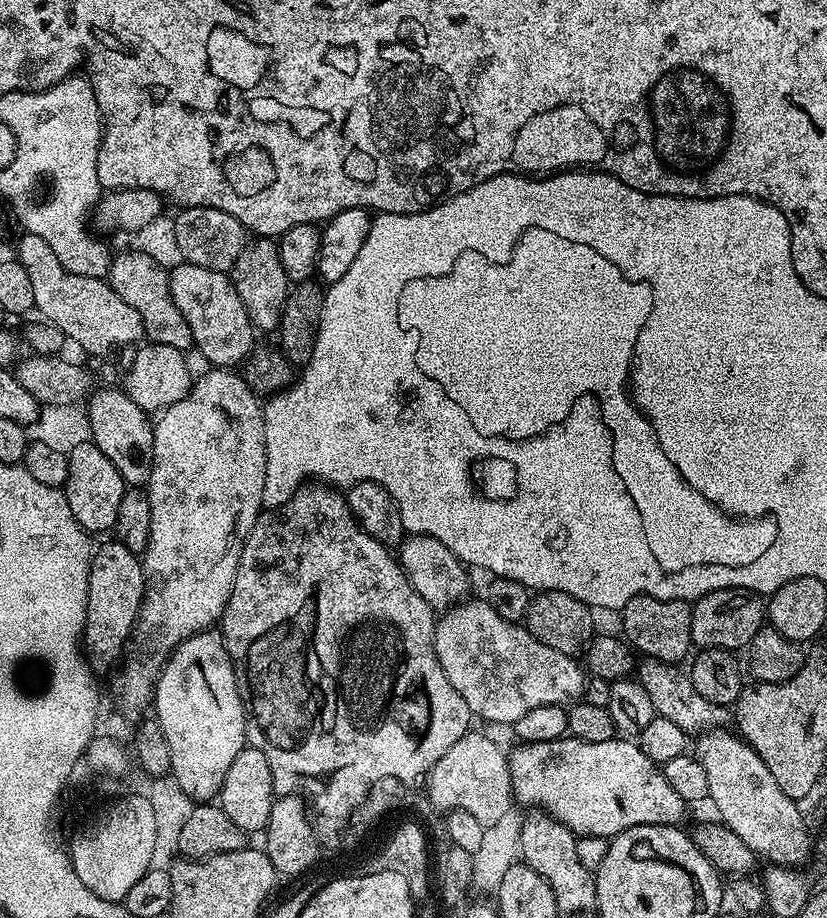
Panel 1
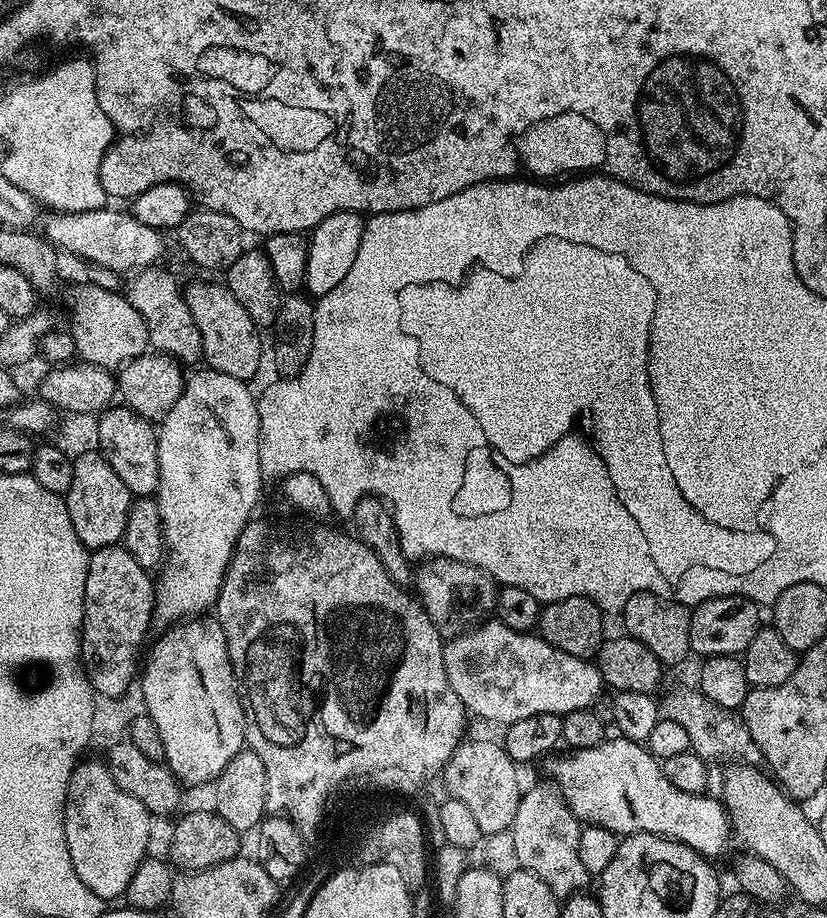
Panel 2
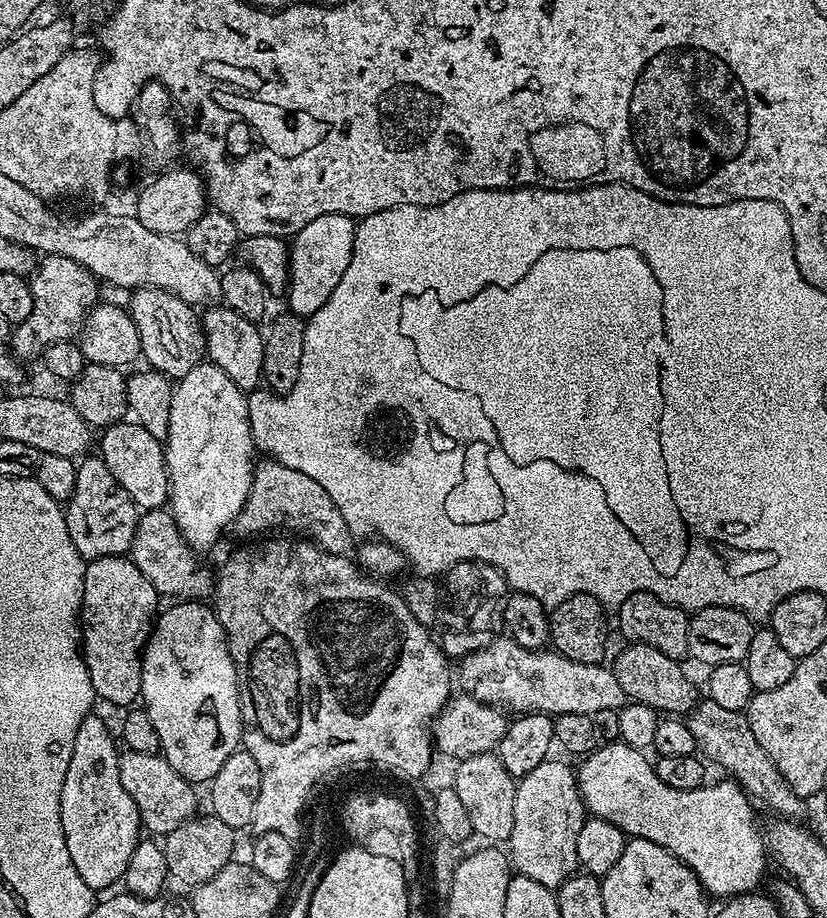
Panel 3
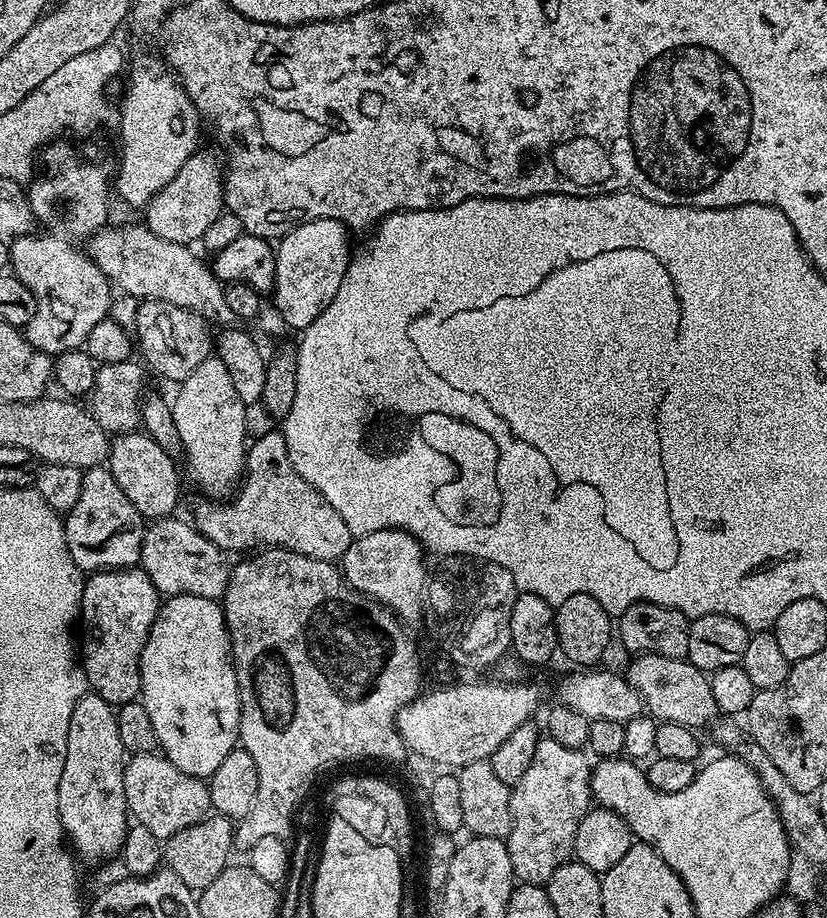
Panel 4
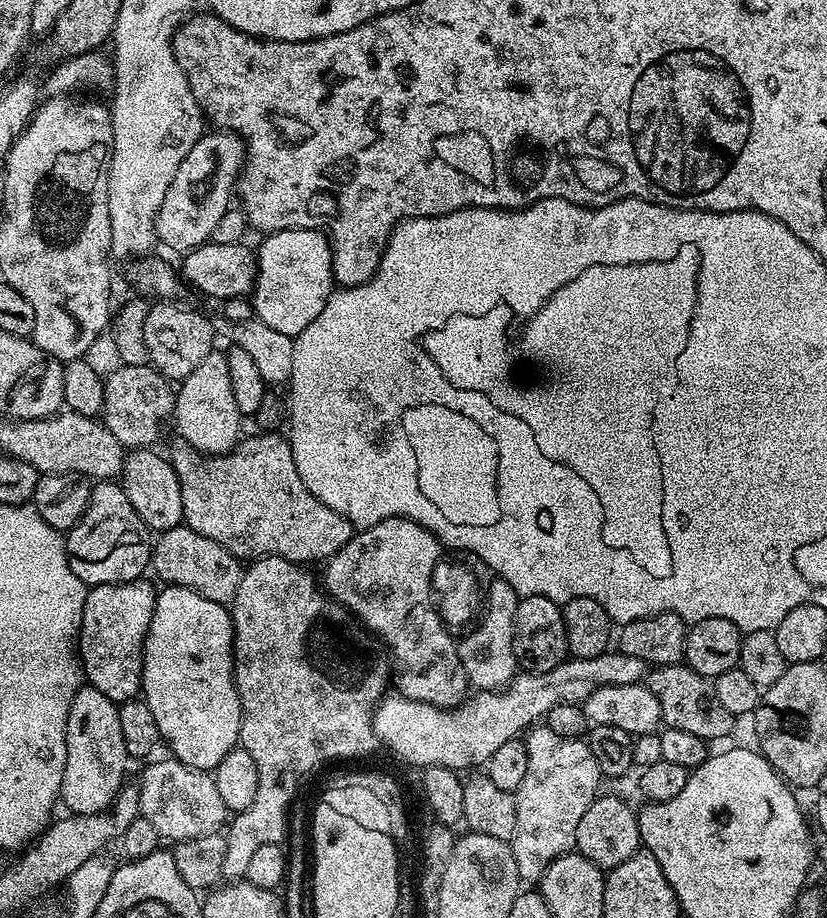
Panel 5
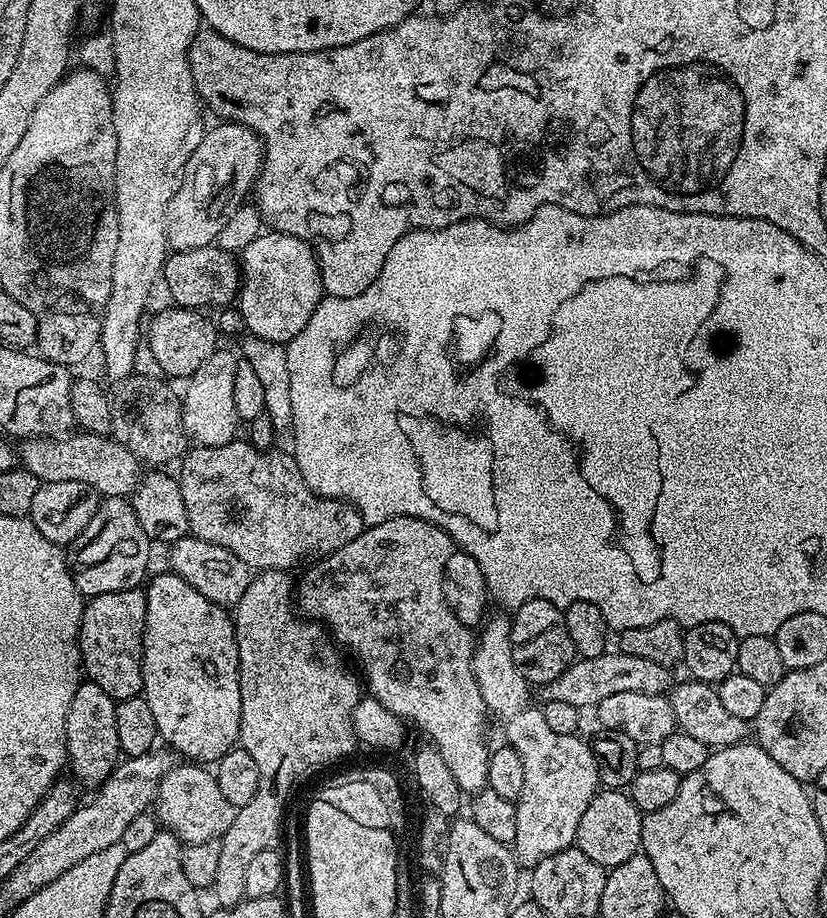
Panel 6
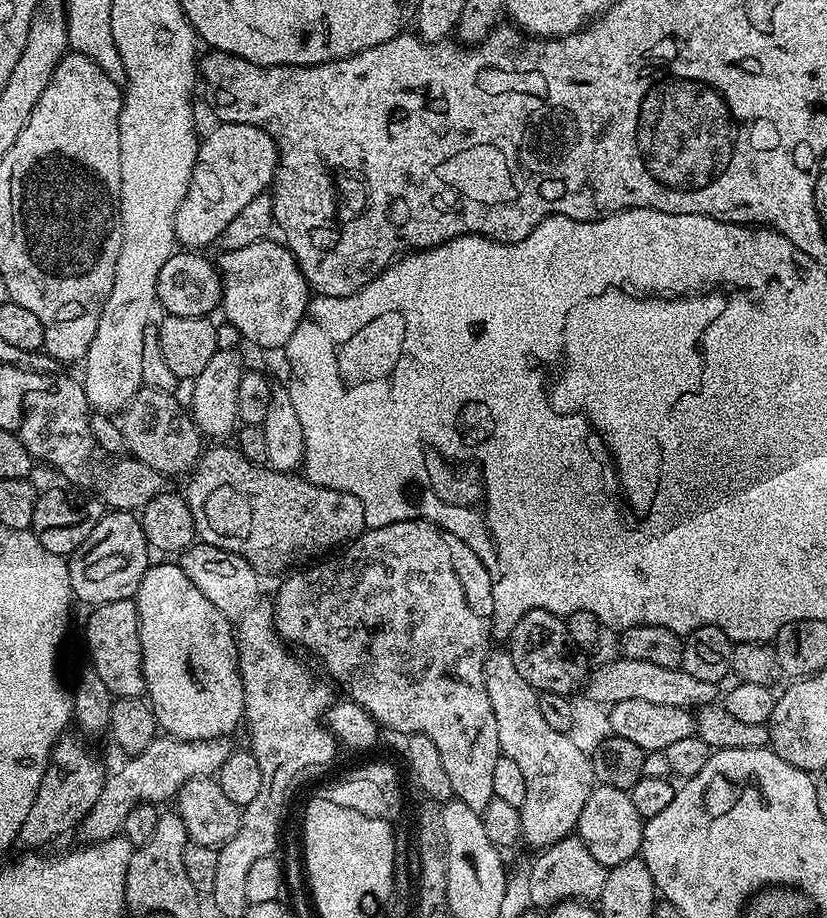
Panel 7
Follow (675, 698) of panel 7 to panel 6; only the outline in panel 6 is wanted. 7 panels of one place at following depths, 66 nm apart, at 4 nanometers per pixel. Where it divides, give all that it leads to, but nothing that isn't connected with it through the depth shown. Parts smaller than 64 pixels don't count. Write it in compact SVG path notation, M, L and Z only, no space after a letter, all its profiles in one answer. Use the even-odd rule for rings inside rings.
M619 650L605 651L598 658L577 658L571 666L554 682L543 685L543 699L570 702L570 706L581 710L595 709L602 698L611 698L613 694L654 694L659 696L673 687L673 673L663 668L658 662L646 662L646 658L634 658L634 654L626 654Z

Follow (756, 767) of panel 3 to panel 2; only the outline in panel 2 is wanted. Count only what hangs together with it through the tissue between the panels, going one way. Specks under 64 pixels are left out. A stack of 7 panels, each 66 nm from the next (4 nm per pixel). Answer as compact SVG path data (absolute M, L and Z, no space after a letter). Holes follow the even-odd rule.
M695 687L692 688L672 688L665 694L662 699L662 716L665 720L673 720L678 722L678 726L682 726L686 730L686 734L690 734L690 749L700 755L703 760L715 762L720 760L725 764L750 764L759 765L762 757L751 737L749 728L746 726L743 715L733 708L719 706L718 703L712 702L710 698L703 696Z

